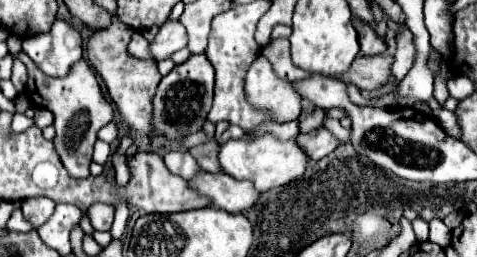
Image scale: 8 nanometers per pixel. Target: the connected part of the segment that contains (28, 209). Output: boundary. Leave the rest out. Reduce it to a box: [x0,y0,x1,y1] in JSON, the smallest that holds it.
[21,198,56,230]

